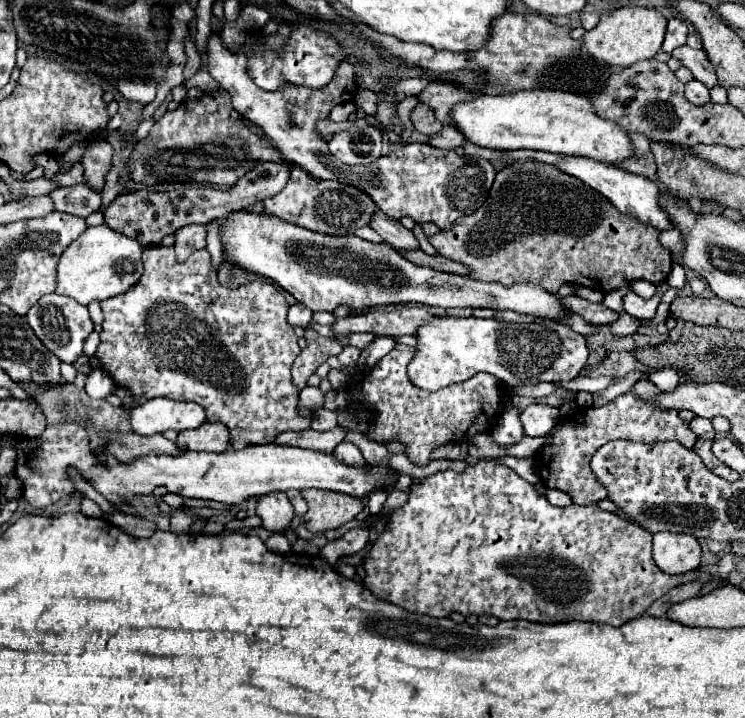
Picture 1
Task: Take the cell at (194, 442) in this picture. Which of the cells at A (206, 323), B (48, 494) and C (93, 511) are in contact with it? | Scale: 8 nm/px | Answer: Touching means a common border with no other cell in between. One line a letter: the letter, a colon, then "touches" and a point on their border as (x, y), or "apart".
A: touches (222, 424)
B: touches (205, 451)
C: apart

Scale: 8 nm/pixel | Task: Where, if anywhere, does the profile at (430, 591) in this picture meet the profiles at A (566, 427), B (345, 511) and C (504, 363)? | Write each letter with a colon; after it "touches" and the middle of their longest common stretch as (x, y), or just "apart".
A: touches (583, 504)
B: apart
C: apart

